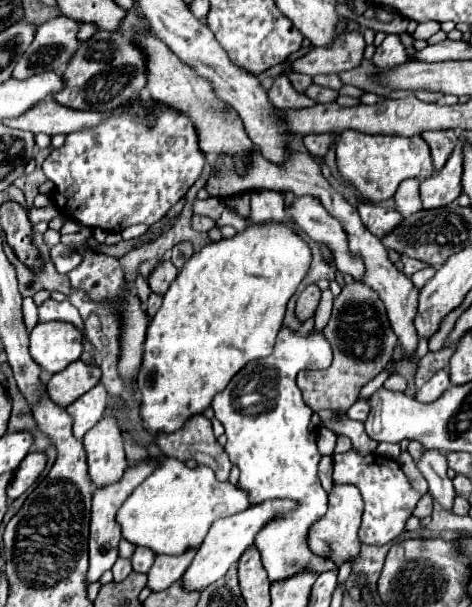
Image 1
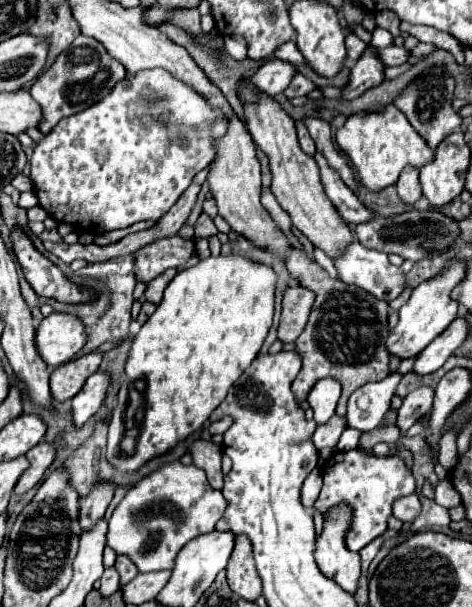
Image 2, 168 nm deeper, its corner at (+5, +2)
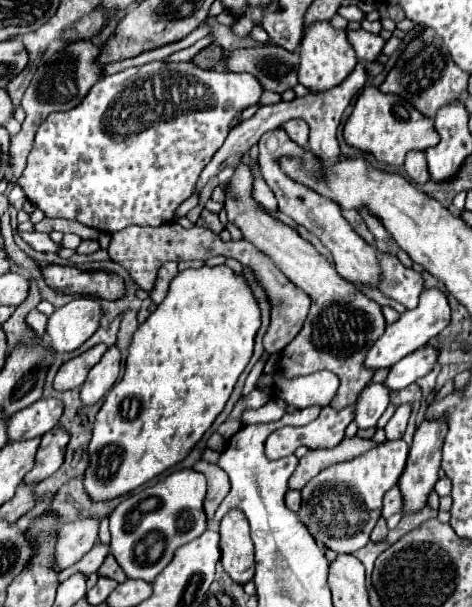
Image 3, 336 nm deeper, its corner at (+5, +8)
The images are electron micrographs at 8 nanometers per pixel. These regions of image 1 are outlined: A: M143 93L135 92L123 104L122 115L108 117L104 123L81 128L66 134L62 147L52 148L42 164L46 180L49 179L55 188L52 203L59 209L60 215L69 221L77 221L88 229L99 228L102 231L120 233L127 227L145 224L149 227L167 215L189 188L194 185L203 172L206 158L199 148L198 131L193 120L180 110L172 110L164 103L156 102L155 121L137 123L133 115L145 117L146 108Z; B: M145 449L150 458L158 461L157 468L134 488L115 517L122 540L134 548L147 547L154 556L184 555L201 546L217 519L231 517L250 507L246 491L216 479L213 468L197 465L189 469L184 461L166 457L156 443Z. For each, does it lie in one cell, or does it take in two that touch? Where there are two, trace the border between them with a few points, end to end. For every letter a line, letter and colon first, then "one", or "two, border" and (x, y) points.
A: one
B: one

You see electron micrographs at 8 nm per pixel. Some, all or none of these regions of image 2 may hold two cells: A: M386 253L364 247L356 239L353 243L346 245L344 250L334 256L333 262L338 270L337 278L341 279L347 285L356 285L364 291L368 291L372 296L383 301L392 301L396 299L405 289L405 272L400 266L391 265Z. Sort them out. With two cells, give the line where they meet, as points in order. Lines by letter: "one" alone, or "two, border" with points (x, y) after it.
A: one

